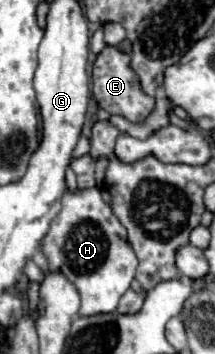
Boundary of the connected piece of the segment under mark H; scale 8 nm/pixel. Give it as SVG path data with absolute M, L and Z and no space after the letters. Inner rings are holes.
M97 188L63 194L63 208L57 214L57 218L53 220L51 230L45 236L41 250L45 252L45 256L49 260L49 270L61 270L77 286L77 290L81 294L81 310L79 310L81 316L115 312L119 298L129 290L129 284L137 270L137 256L127 240L127 232L121 226L121 222L117 220L117 216L111 212L109 204L101 198L101 192Z

